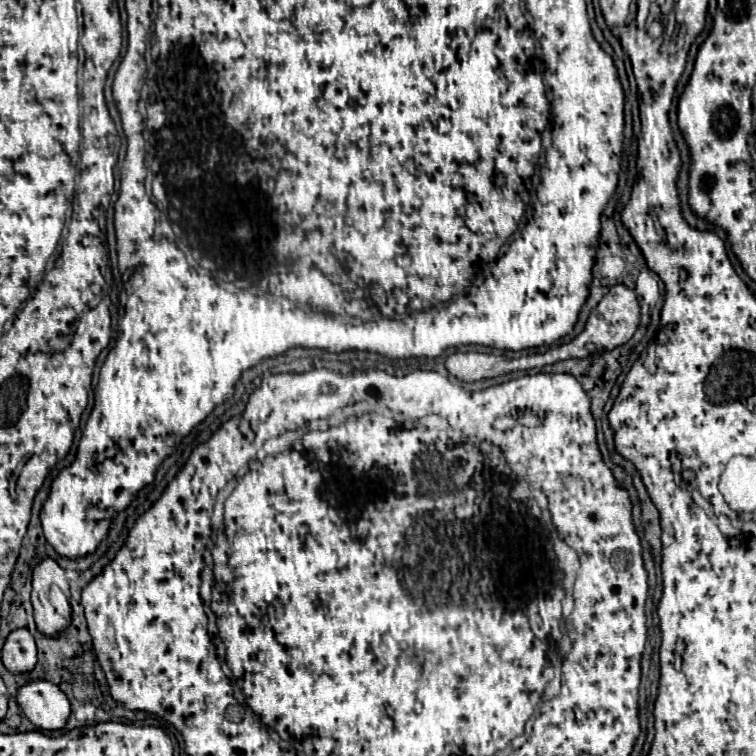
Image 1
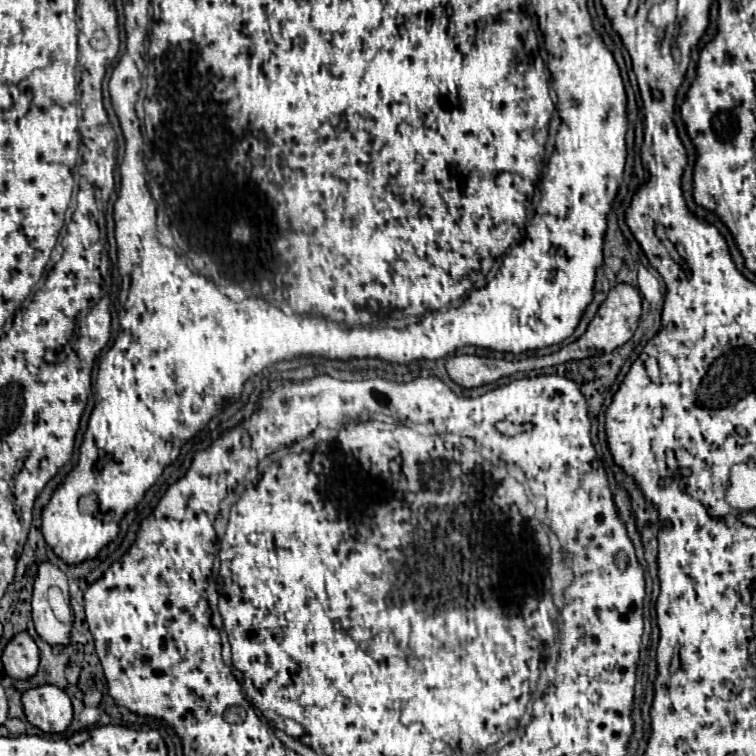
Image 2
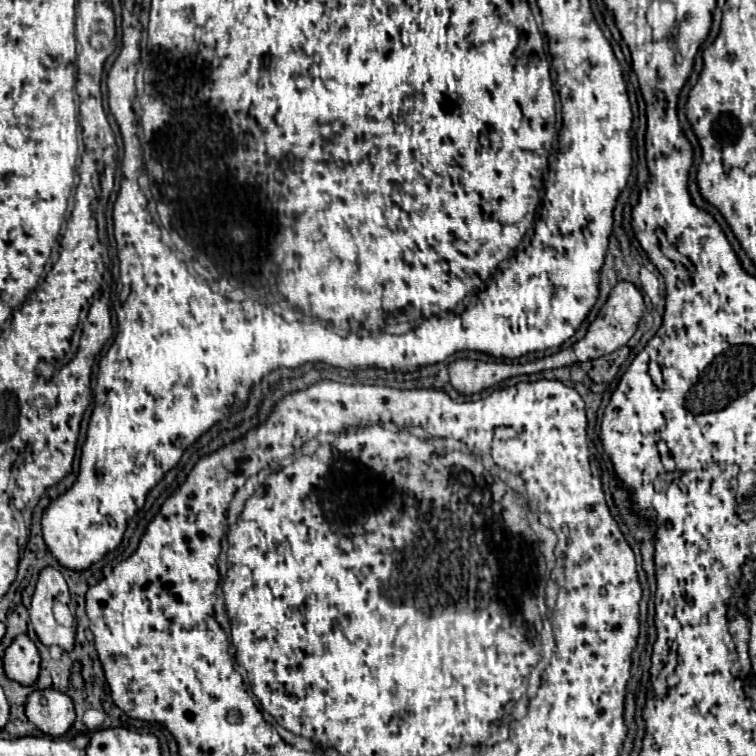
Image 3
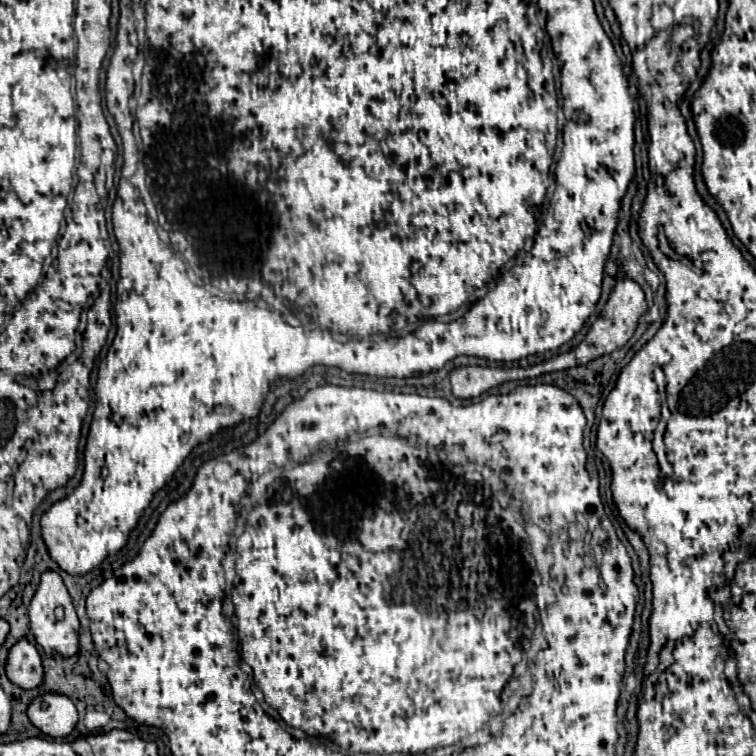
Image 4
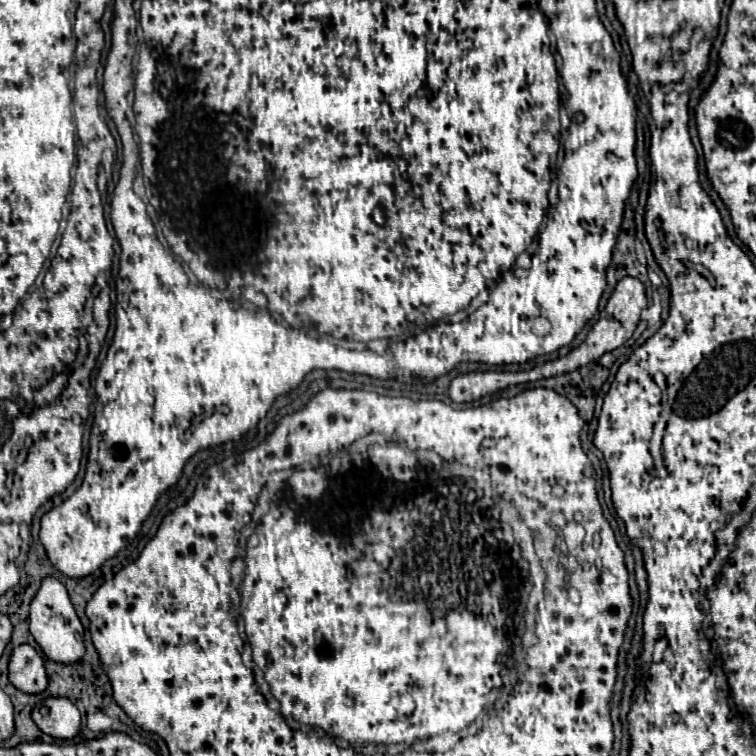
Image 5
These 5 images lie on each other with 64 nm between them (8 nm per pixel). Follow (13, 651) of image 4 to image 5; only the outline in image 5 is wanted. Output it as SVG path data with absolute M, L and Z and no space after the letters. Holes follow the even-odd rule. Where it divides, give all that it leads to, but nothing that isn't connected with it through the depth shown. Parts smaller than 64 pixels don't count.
M22 644L12 652L8 676L10 676L10 682L26 694L38 694L38 692L46 690L46 686L48 686L44 660L28 644Z

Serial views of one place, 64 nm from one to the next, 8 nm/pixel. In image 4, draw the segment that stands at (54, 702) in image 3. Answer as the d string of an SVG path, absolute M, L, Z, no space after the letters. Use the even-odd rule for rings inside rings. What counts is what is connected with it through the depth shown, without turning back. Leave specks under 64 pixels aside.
M42 694L30 704L28 718L44 734L52 738L66 738L78 722L78 712L68 696Z

